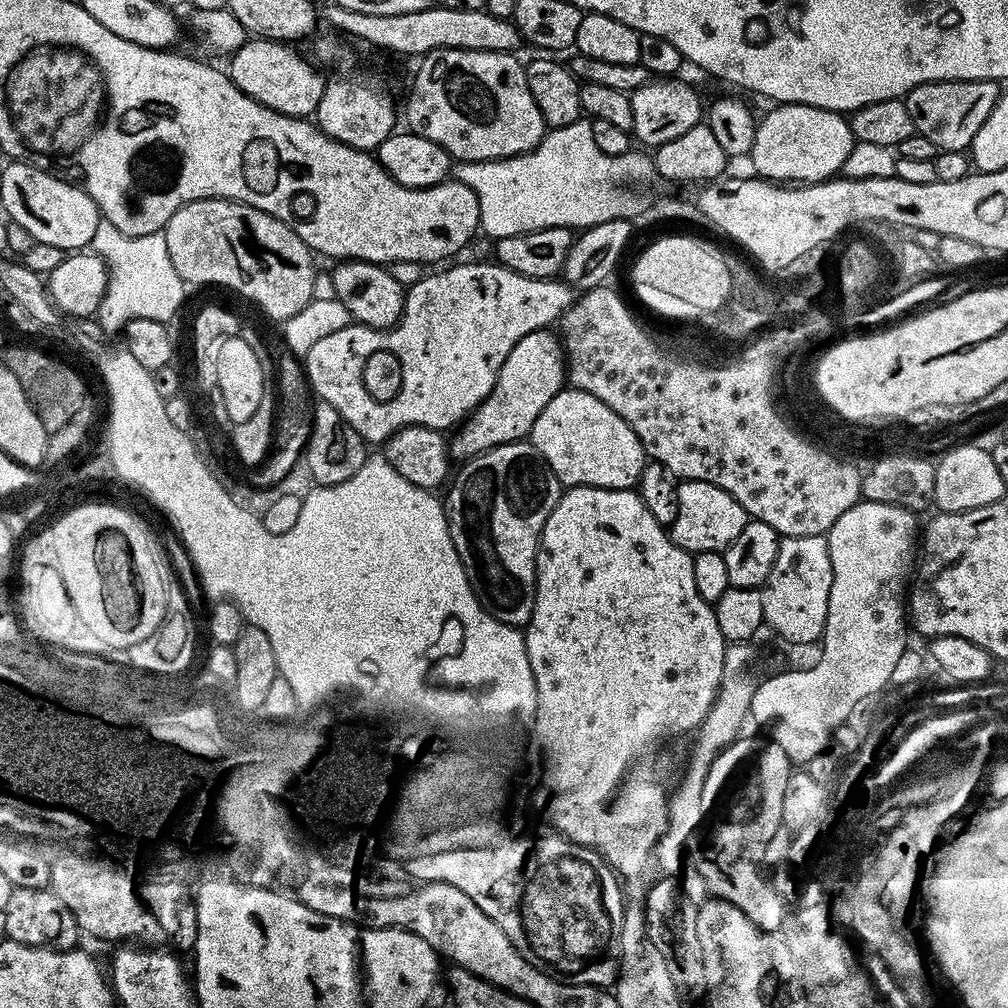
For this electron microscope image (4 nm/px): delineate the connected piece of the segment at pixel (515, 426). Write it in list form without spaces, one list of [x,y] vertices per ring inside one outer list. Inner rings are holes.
[[[552,330],[526,334],[502,362],[490,394],[450,436],[450,452],[463,462],[503,444],[524,440],[531,433],[538,414],[562,391],[566,384],[566,361],[559,335]]]

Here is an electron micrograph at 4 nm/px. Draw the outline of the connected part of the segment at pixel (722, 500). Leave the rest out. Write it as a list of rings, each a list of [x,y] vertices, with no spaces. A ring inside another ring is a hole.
[[[680,480],[676,485],[678,490],[678,518],[670,525],[672,540],[682,550],[689,554],[697,552],[723,552],[742,534],[742,526],[750,519],[741,504],[726,490],[714,486],[710,482],[697,480]]]

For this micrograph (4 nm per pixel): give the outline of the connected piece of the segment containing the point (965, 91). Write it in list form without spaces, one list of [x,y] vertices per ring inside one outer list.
[[[931,80],[925,84],[914,86],[903,97],[906,111],[914,121],[916,135],[930,138],[940,152],[964,152],[971,149],[974,134],[982,130],[982,122],[990,118],[990,110],[999,102],[1002,89],[995,80]]]

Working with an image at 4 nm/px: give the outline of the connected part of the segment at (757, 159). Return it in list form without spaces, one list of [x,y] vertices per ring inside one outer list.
[[[779,104],[757,121],[754,144],[748,155],[755,172],[771,183],[823,183],[844,167],[856,143],[851,123],[839,112],[809,104]]]

